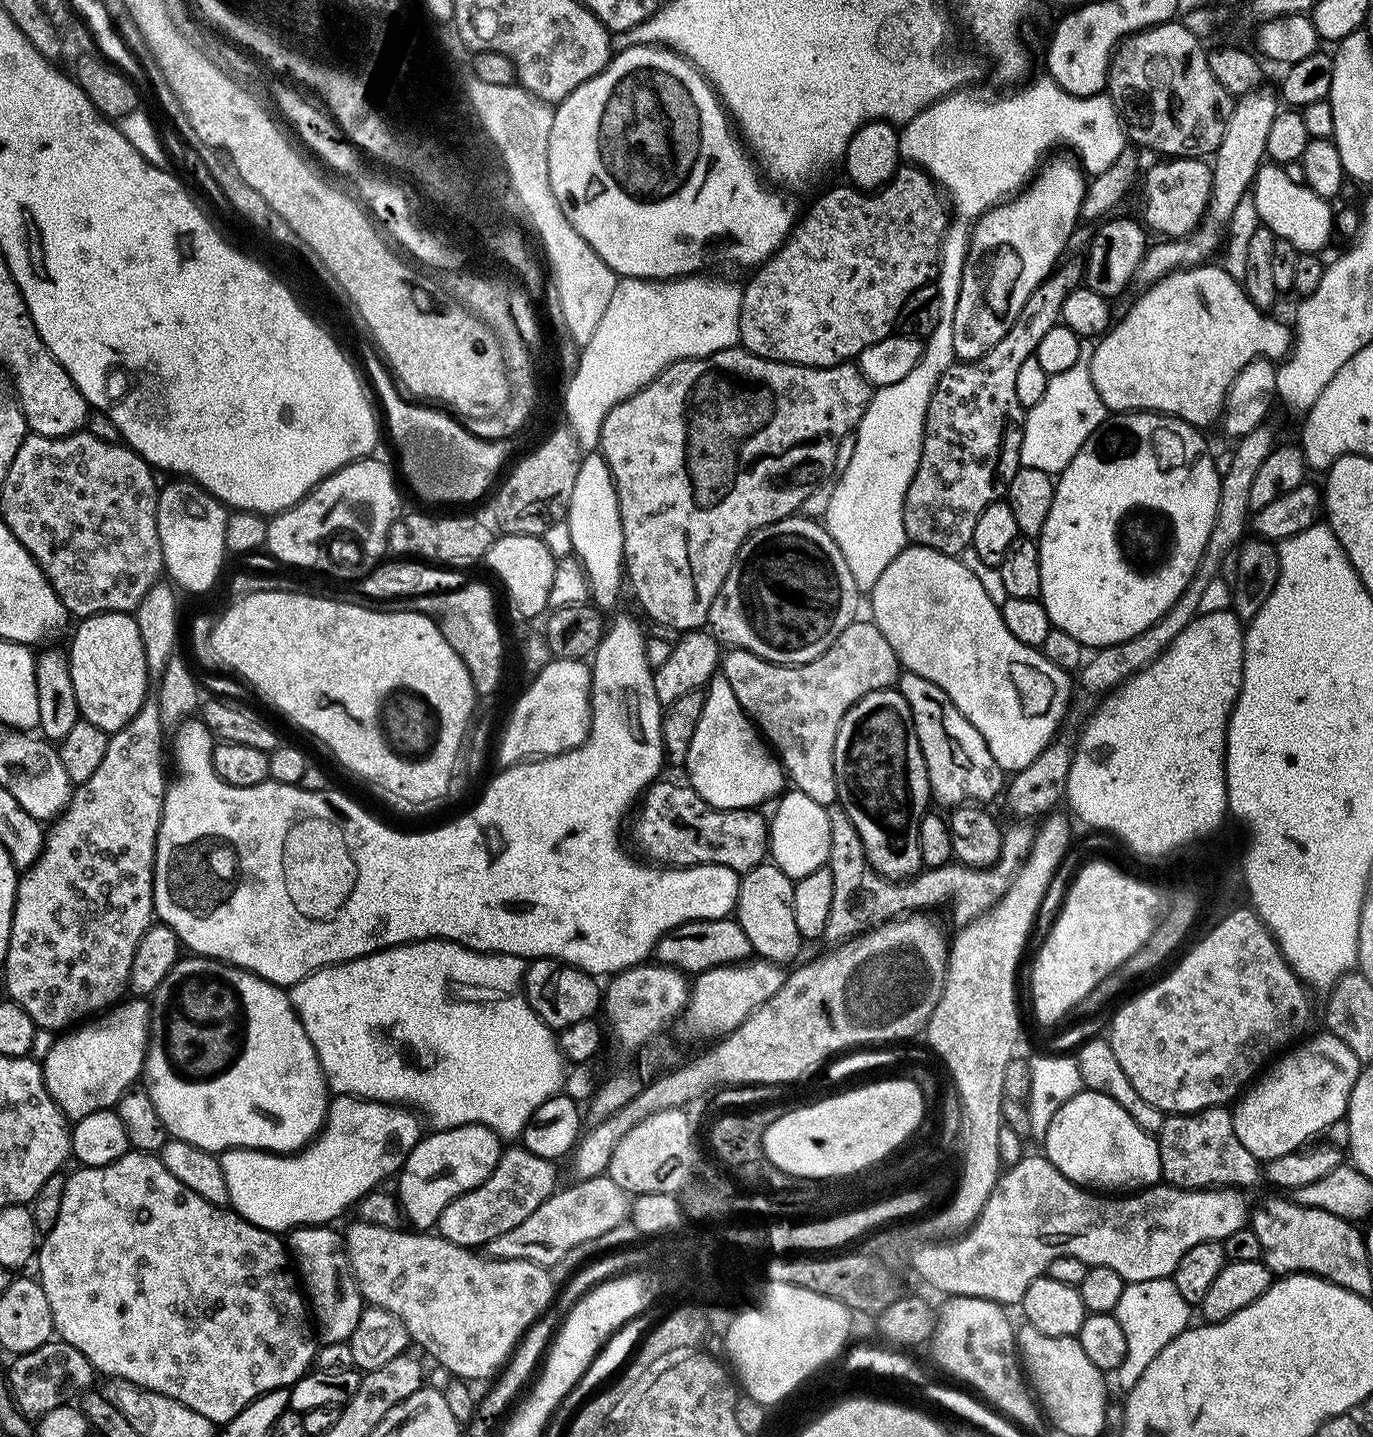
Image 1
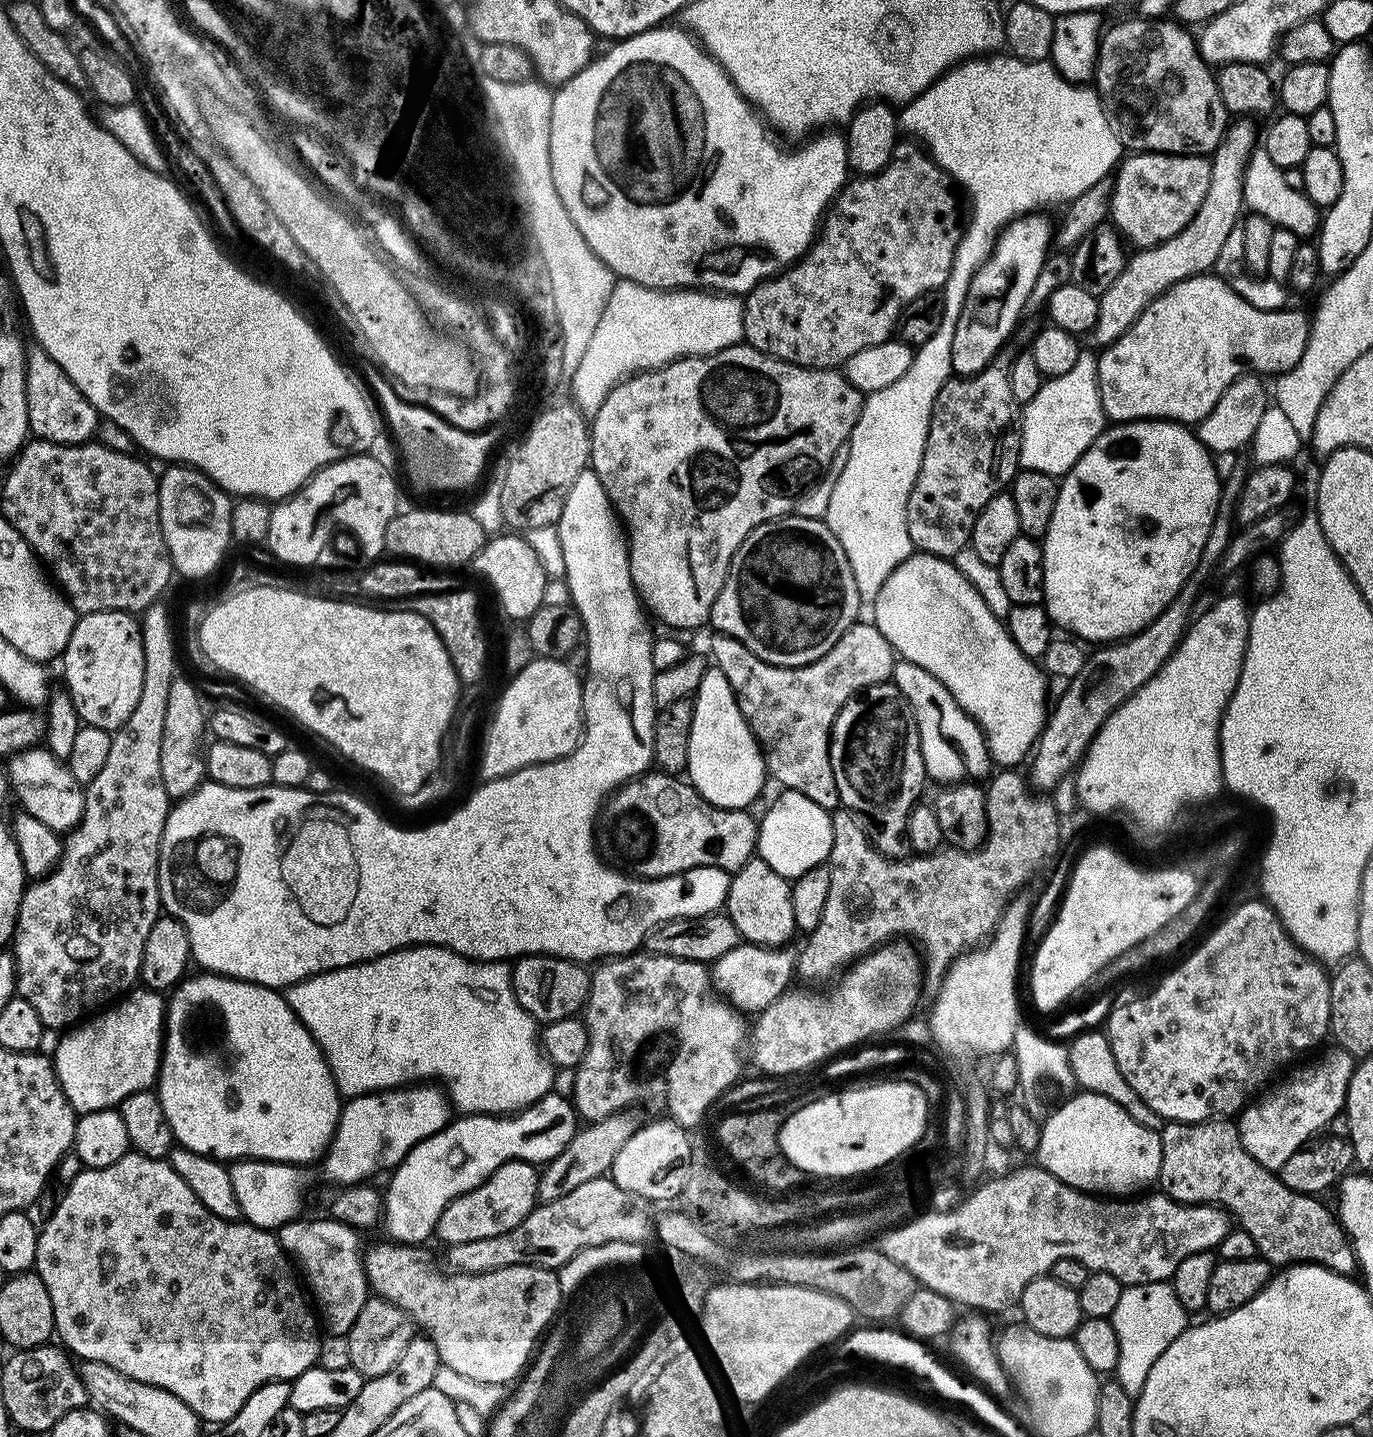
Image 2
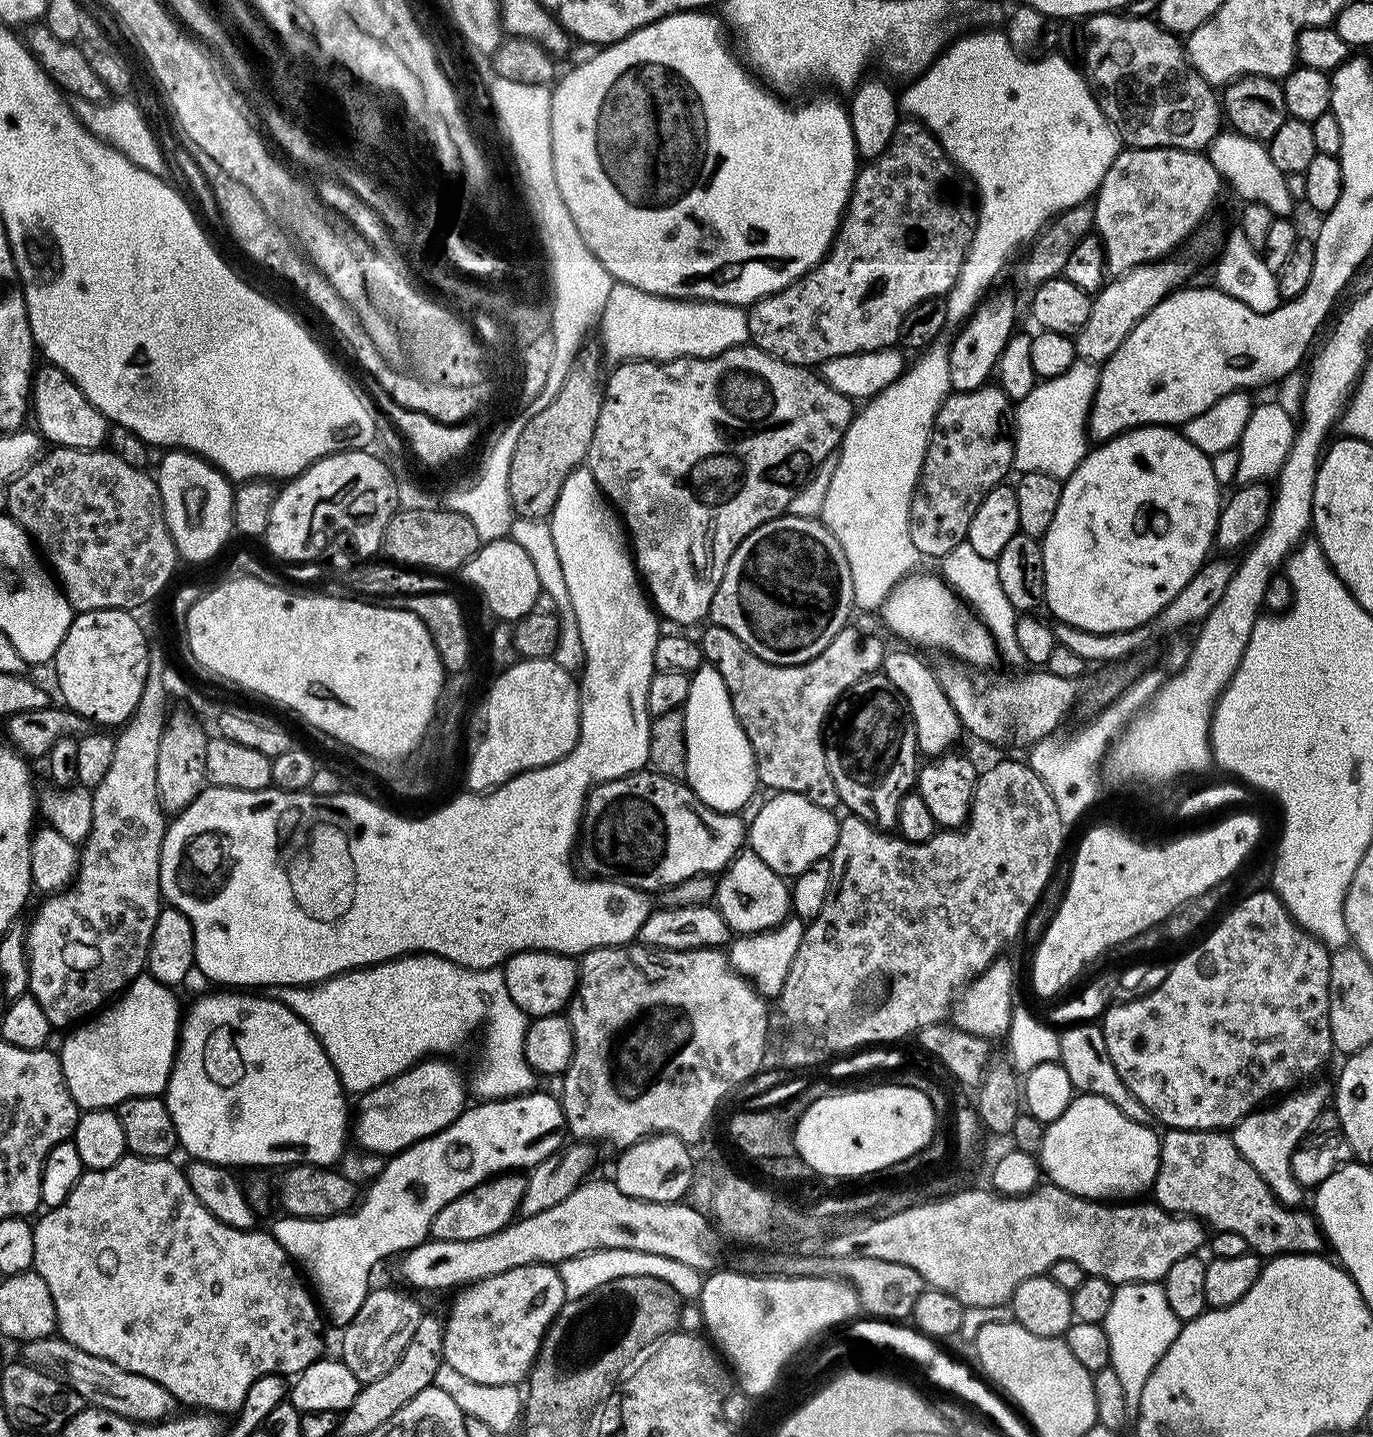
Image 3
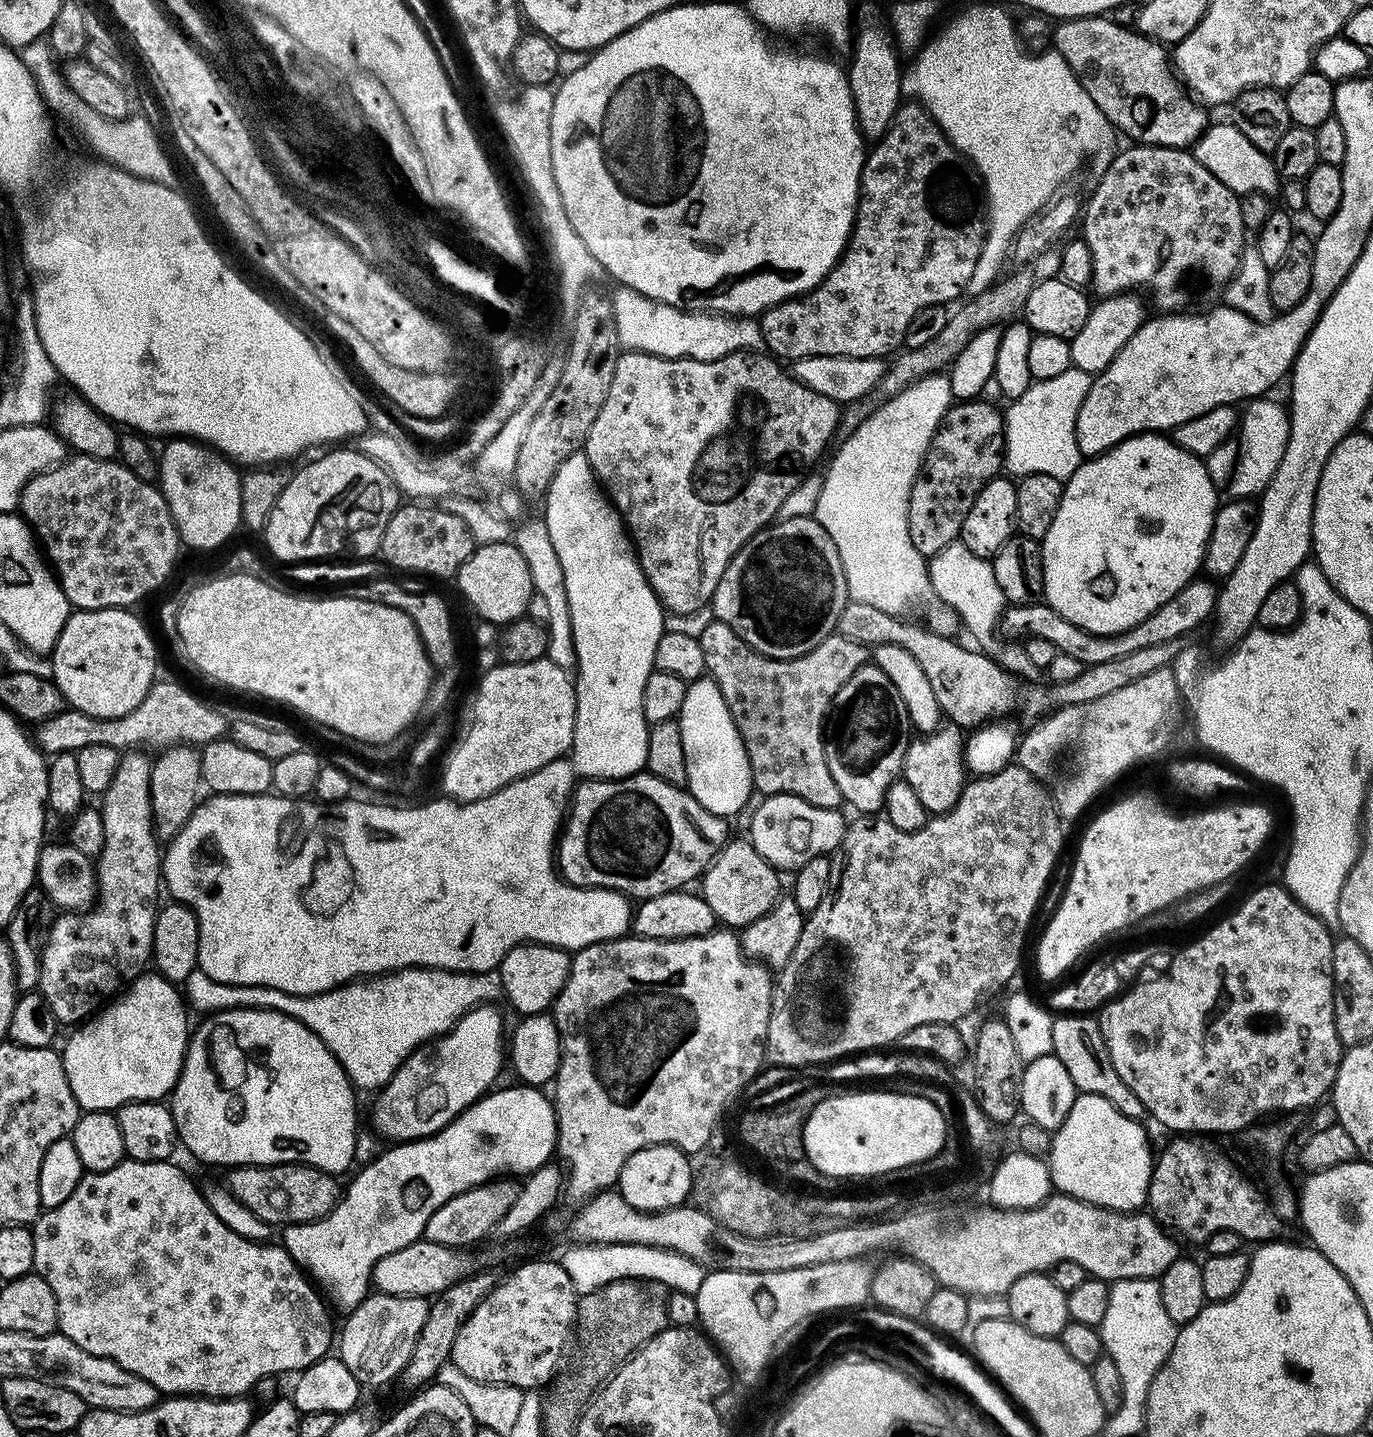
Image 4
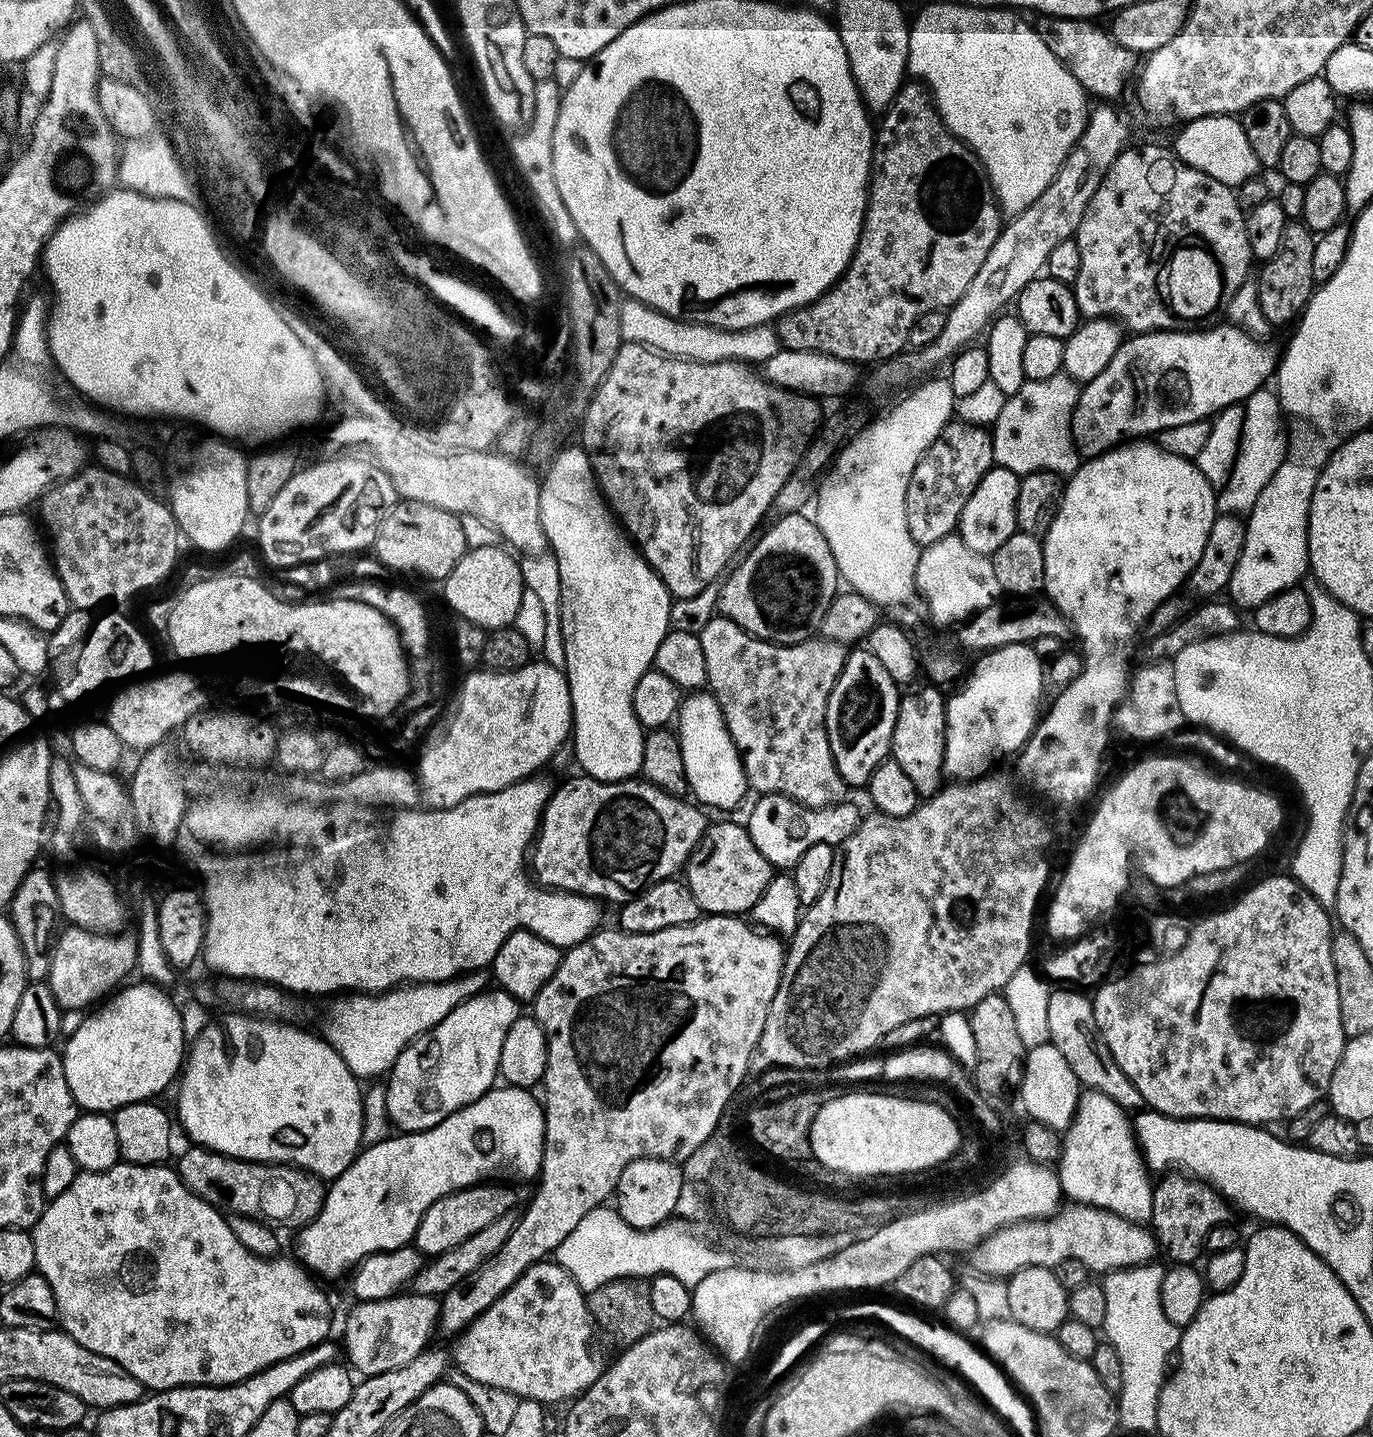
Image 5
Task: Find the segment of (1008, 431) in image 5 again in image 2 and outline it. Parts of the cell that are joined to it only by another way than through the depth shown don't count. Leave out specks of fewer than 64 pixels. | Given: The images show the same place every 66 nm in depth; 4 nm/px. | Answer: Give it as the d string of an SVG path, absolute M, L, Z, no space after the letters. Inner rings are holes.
M1082 350L1073 368L1066 370L1066 374L1045 379L1038 394L1034 394L1030 403L1023 405L1018 437L1019 467L1063 477L1105 427L1106 417L1098 382L1098 356L1095 351Z

